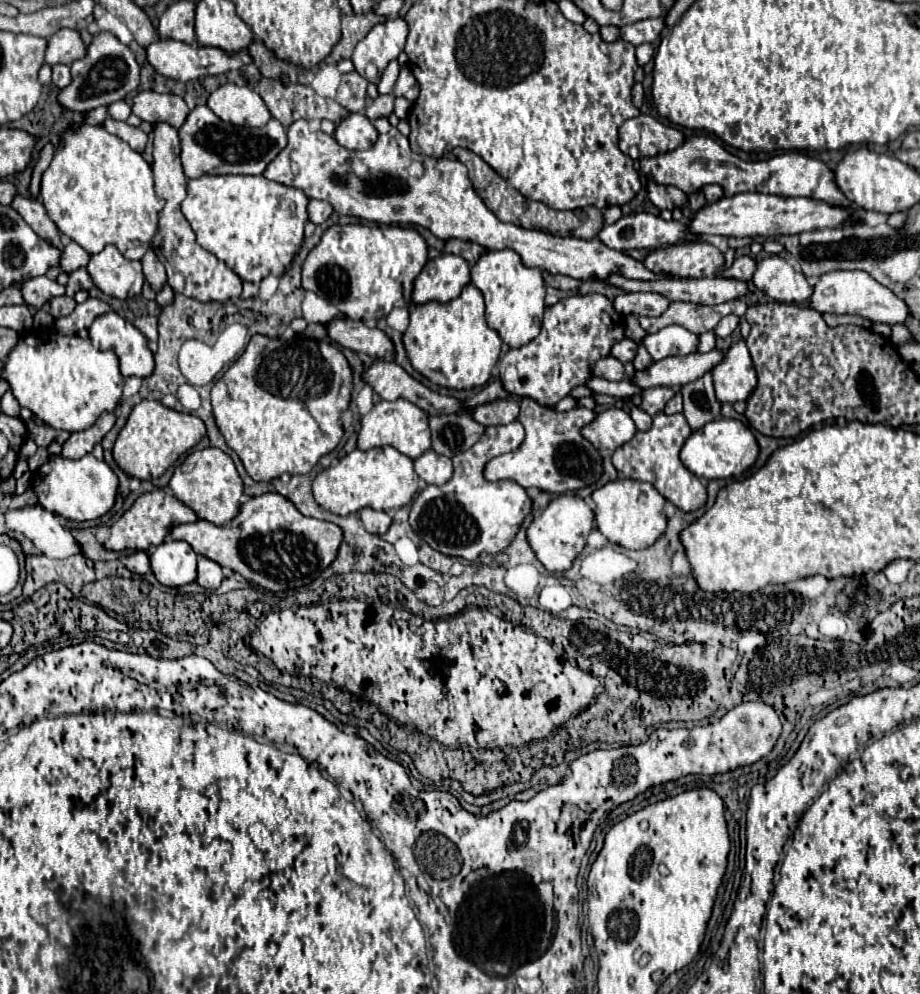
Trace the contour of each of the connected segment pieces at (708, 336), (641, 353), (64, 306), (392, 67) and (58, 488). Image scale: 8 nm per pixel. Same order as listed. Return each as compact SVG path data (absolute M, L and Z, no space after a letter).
M707 331L707 333L703 333L703 335L699 335L699 347L697 347L697 351L701 351L701 353L707 353L707 351L711 351L711 349L715 349L715 333L713 331Z
M639 343L639 351L637 351L637 357L635 357L635 361L633 361L635 371L643 371L643 369L647 369L651 363L653 363L651 355L649 355L647 349L643 347L643 343Z
M65 295L60 297L55 297L49 302L50 314L58 319L63 317L63 315L69 315L73 311L73 307L76 307L77 303L74 298L65 297Z
M395 59L395 61L389 61L387 69L383 71L383 77L381 77L379 85L377 85L377 91L379 93L391 93L393 85L397 81L397 75L399 75L399 61Z
M87 453L77 461L51 455L49 461L33 475L33 485L31 485L41 507L73 521L87 521L105 515L115 503L117 487L119 479L113 473L113 469L105 461L95 459L91 453Z

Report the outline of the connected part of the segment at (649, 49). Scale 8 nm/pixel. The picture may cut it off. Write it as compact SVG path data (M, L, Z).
M643 43L635 49L635 57L637 63L643 67L645 63L649 63L649 59L653 57L653 45L651 43Z

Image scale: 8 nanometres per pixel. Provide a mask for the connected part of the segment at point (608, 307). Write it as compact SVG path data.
M573 295L545 309L541 333L519 349L509 349L499 359L499 379L509 395L529 397L543 407L555 405L577 385L593 377L595 361L607 357L611 347L623 341L623 317L615 311L613 301L605 295Z

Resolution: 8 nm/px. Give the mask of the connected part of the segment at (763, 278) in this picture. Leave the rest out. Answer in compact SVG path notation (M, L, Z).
M777 255L765 257L757 263L753 283L759 291L781 303L805 303L813 293L813 287L809 287L805 275L795 271Z

